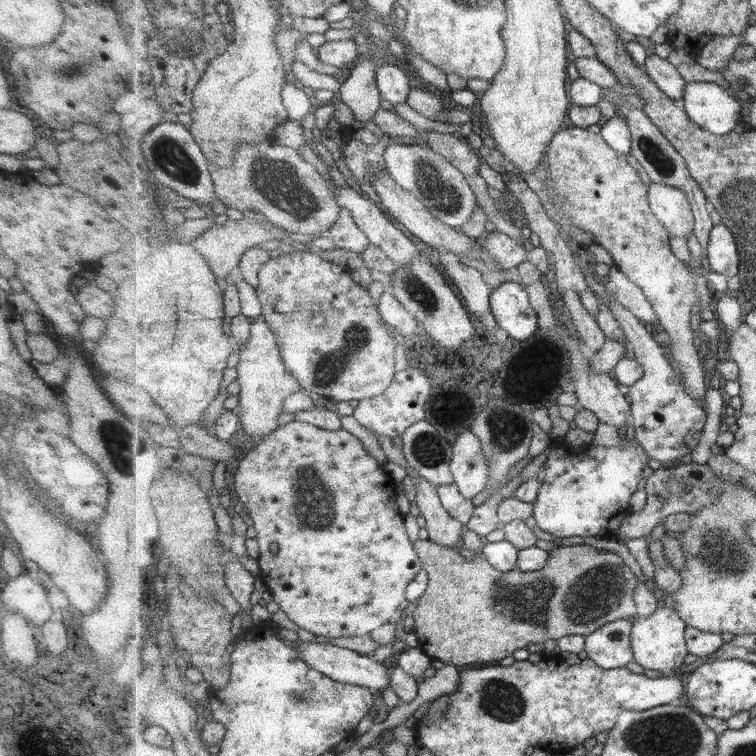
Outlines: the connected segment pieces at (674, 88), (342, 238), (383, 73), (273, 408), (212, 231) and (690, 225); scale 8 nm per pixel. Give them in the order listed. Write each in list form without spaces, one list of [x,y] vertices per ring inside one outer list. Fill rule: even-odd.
[[[653,54],[645,60],[644,67],[655,84],[658,84],[667,96],[681,103],[688,83],[685,82],[685,78],[679,74],[677,67],[669,62],[668,58],[660,58]]]
[[[341,208],[339,220],[331,226],[330,232],[327,235],[333,239],[337,247],[359,254],[362,254],[371,245],[367,234],[359,228],[353,214],[347,208]]]
[[[392,59],[382,60],[377,68],[377,87],[383,99],[391,104],[405,104],[411,92],[409,76],[401,70],[398,62]]]
[[[263,315],[252,321],[251,338],[238,350],[237,366],[238,383],[240,384],[239,407],[241,410],[241,425],[254,444],[265,440],[265,437],[279,428],[279,416],[284,414],[285,399],[291,395],[303,392],[299,382],[287,369],[282,358],[282,350],[278,344],[278,336],[271,330]]]
[[[251,217],[229,219],[222,225],[214,223],[207,231],[192,239],[195,249],[207,259],[217,278],[227,278],[231,272],[240,266],[242,256],[253,246],[269,240],[284,239],[286,229],[274,225],[269,220],[257,221]]]
[[[651,182],[650,206],[672,236],[689,239],[695,232],[695,215],[687,193],[675,186]]]

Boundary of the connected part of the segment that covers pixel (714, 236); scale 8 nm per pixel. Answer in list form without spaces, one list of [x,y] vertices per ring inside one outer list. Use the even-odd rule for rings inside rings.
[[[720,223],[713,227],[706,255],[711,270],[725,276],[740,274],[739,246],[737,246],[737,239],[727,225]]]

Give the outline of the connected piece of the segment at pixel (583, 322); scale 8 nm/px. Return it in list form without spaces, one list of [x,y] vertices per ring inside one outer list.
[[[563,290],[560,293],[570,312],[571,320],[579,337],[581,350],[590,358],[603,349],[608,337],[599,326],[597,317],[585,308],[579,293],[572,290]]]

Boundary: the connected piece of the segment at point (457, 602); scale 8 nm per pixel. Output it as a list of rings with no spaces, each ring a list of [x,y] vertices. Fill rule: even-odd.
[[[429,539],[419,540],[414,542],[415,550],[418,552],[420,559],[423,561],[423,569],[428,576],[427,588],[424,594],[419,598],[419,602],[412,612],[411,616],[415,622],[415,639],[414,643],[417,644],[432,658],[442,660],[446,664],[455,664],[455,666],[465,666],[465,664],[473,664],[474,666],[487,666],[489,662],[497,662],[512,656],[529,644],[542,644],[545,640],[552,638],[558,641],[559,638],[571,635],[583,635],[588,637],[599,628],[604,628],[607,624],[615,620],[631,620],[636,619],[638,615],[638,606],[635,602],[635,591],[639,587],[639,578],[631,572],[631,568],[623,562],[623,558],[617,554],[607,552],[606,550],[599,550],[586,544],[577,544],[564,547],[555,547],[549,550],[549,560],[547,566],[541,568],[539,571],[523,572],[521,570],[513,570],[509,572],[501,572],[498,568],[493,567],[487,560],[487,555],[479,553],[479,555],[471,560],[467,560],[459,554],[456,548],[449,548],[435,543]]]

